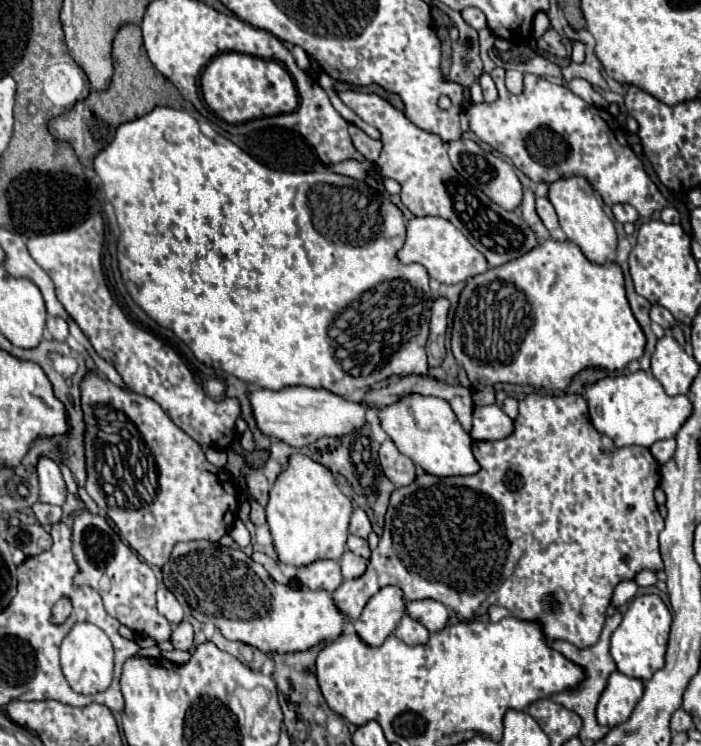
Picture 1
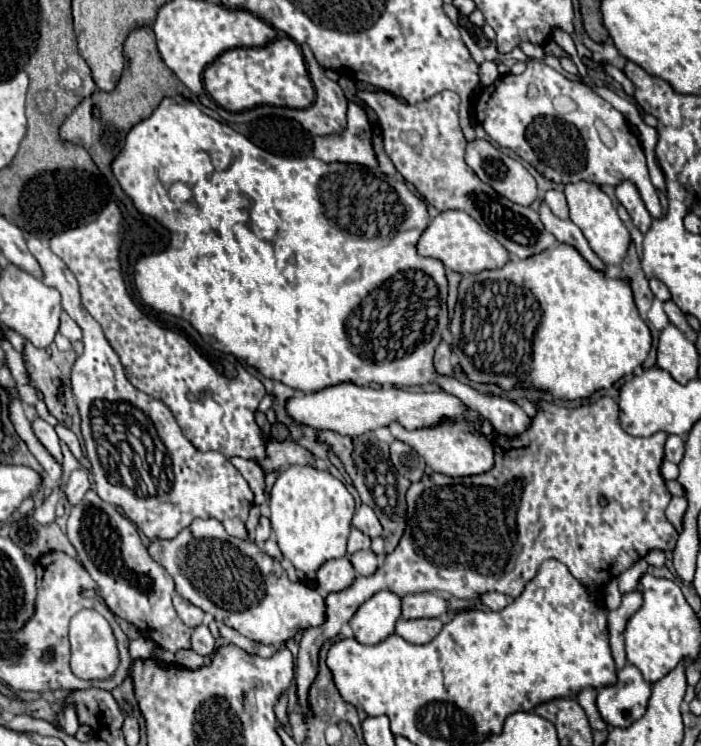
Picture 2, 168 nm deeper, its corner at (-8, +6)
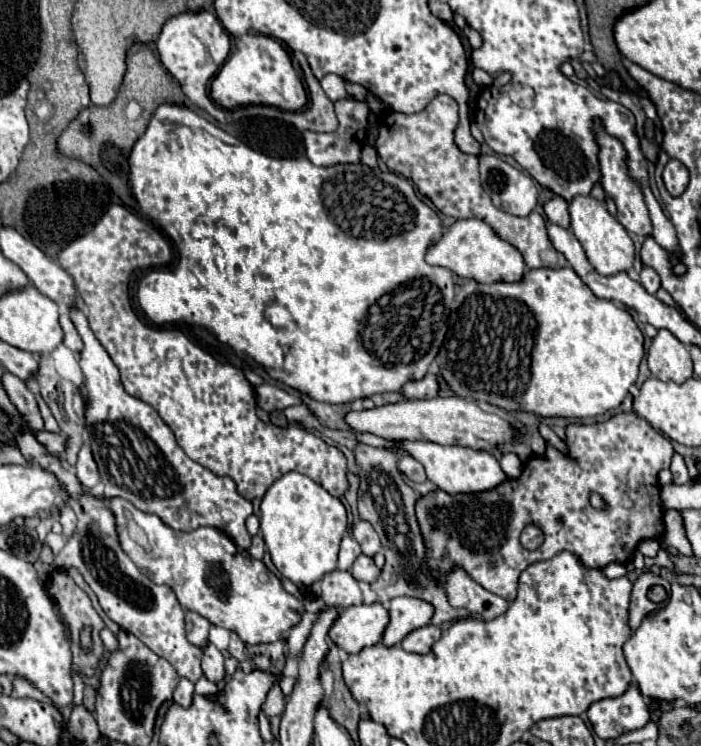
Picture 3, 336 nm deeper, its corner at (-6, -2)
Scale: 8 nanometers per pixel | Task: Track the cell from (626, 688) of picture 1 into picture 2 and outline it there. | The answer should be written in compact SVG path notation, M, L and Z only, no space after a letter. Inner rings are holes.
M626 664L618 672L616 684L598 690L596 706L608 726L628 728L644 716L650 694L652 688L644 680L642 672L632 664Z

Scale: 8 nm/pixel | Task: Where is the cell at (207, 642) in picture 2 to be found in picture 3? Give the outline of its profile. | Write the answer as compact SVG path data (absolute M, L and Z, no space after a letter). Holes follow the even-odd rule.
M208 644L204 648L204 656L202 656L202 670L204 670L204 676L218 684L224 680L226 676L226 666L224 666L224 656L222 652L214 646L214 644Z

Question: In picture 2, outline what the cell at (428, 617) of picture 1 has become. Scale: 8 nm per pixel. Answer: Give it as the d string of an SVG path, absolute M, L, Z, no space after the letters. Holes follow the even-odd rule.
M436 592L406 594L402 598L402 616L404 618L438 618L446 614L448 602Z

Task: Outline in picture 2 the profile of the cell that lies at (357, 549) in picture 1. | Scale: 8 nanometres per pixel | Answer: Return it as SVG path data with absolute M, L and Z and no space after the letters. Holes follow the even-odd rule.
M352 528L350 538L348 538L348 556L358 550L370 550L370 536L360 532L358 528Z

